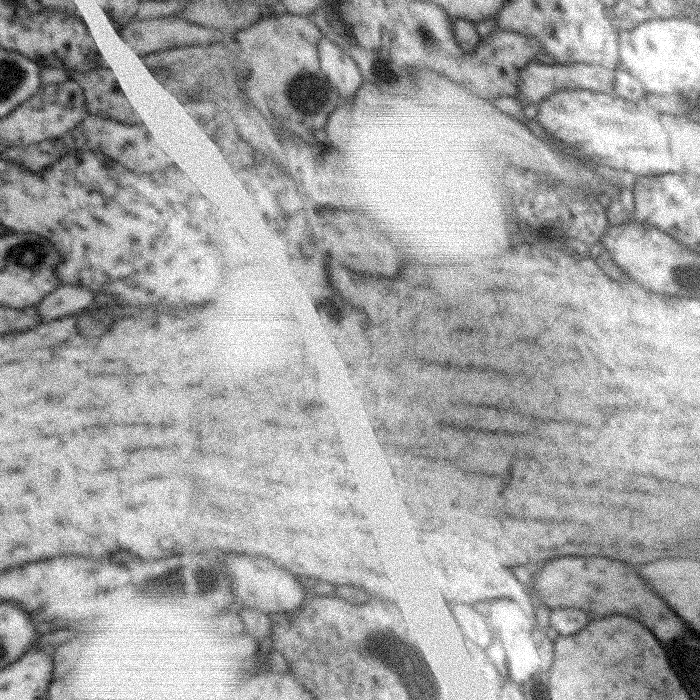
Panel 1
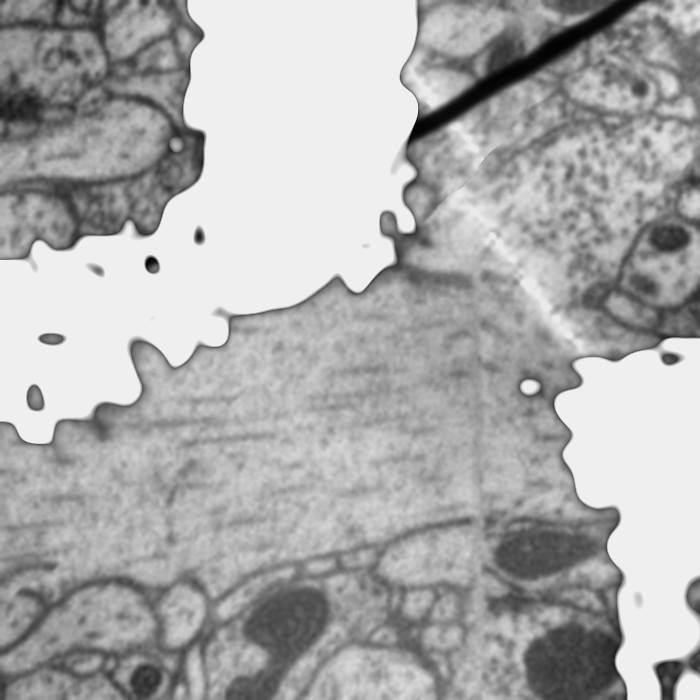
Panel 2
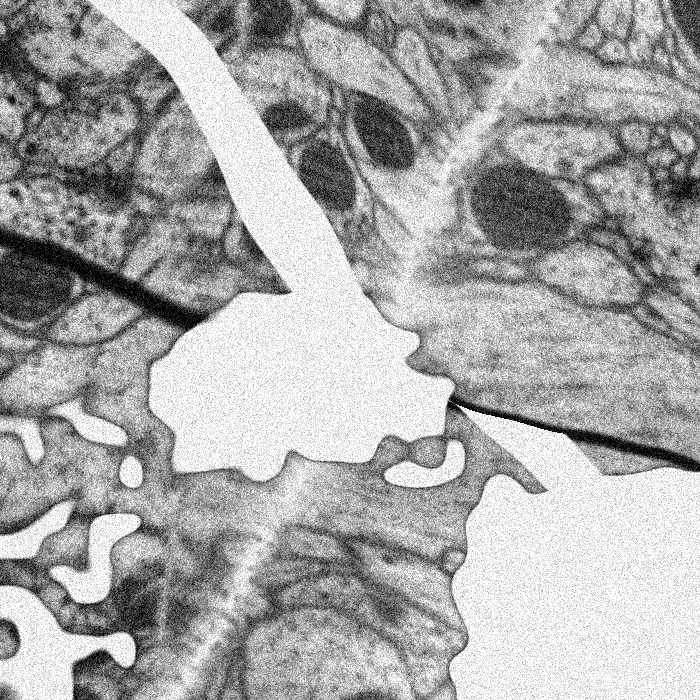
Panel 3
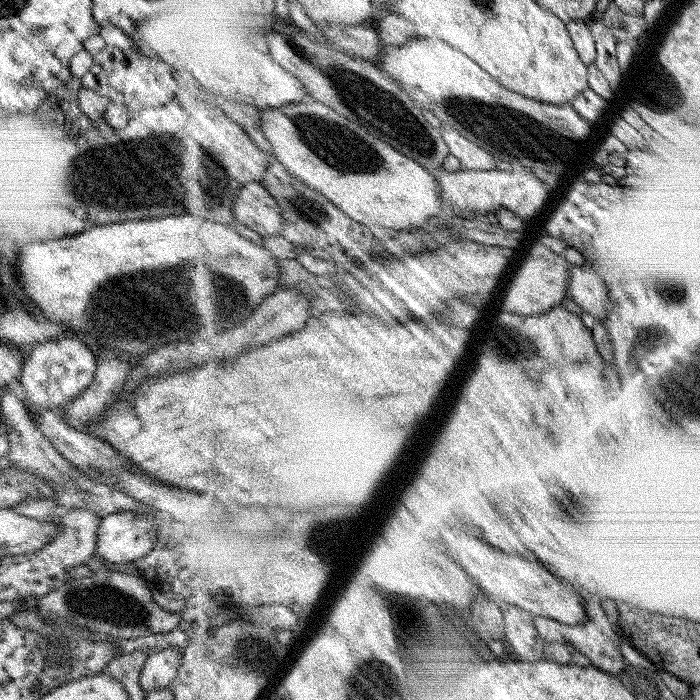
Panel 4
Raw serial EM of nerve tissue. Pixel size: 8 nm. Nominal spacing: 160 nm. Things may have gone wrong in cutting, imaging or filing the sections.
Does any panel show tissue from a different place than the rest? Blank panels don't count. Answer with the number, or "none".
none

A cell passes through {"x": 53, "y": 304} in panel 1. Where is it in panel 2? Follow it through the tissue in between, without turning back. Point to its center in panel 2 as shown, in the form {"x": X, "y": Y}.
{"x": 634, "y": 314}

